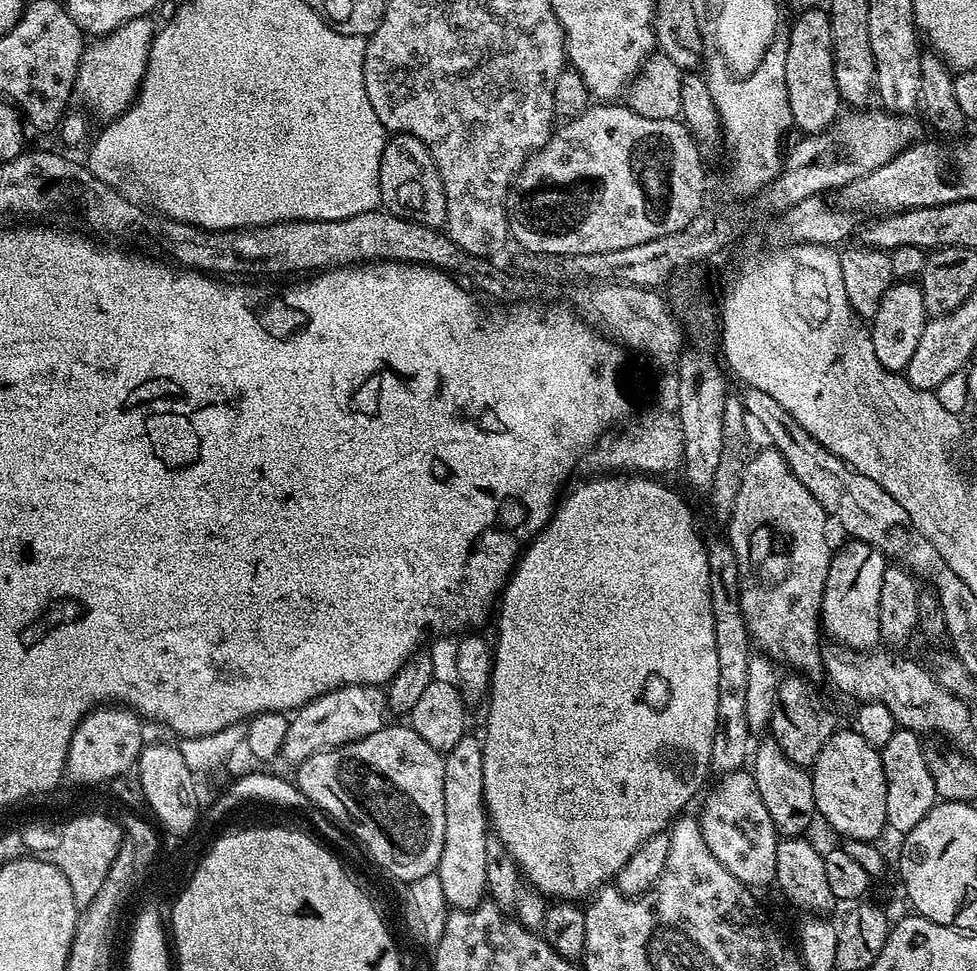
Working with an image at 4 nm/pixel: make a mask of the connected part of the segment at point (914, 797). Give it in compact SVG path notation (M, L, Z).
M897 727L894 738L879 749L882 770L886 778L886 818L887 827L899 834L906 834L930 814L938 802L934 778L930 778L930 766L926 766L924 746L921 737L908 728Z

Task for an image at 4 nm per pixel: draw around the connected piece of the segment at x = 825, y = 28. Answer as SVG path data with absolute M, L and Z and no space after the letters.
M823 7L812 8L809 12L804 12L796 21L793 22L792 28L787 29L788 34L788 53L786 54L786 62L784 63L784 77L786 78L786 94L788 95L788 101L790 102L790 114L792 115L792 123L798 129L801 128L801 133L815 134L817 132L825 132L832 123L836 120L836 117L840 115L842 111L842 101L840 98L840 91L838 90L838 82L836 81L836 75L834 74L834 54L832 53L832 31L830 30L830 17Z

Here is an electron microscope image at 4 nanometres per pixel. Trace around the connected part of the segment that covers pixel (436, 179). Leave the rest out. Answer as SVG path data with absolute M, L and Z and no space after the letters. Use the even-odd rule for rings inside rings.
M397 132L389 135L384 142L382 162L378 166L380 199L383 207L404 220L443 229L448 223L446 190L438 174L438 166L426 146L414 134Z

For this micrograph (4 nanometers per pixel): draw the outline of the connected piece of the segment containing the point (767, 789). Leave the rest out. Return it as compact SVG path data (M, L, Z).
M765 738L757 748L755 745L751 764L750 771L758 786L758 794L762 794L762 802L766 802L766 810L770 810L770 818L774 822L777 833L781 837L804 836L807 828L812 824L812 816L814 820L817 815L811 771L800 768L790 758L786 758L782 746L778 746L778 742L771 738Z

